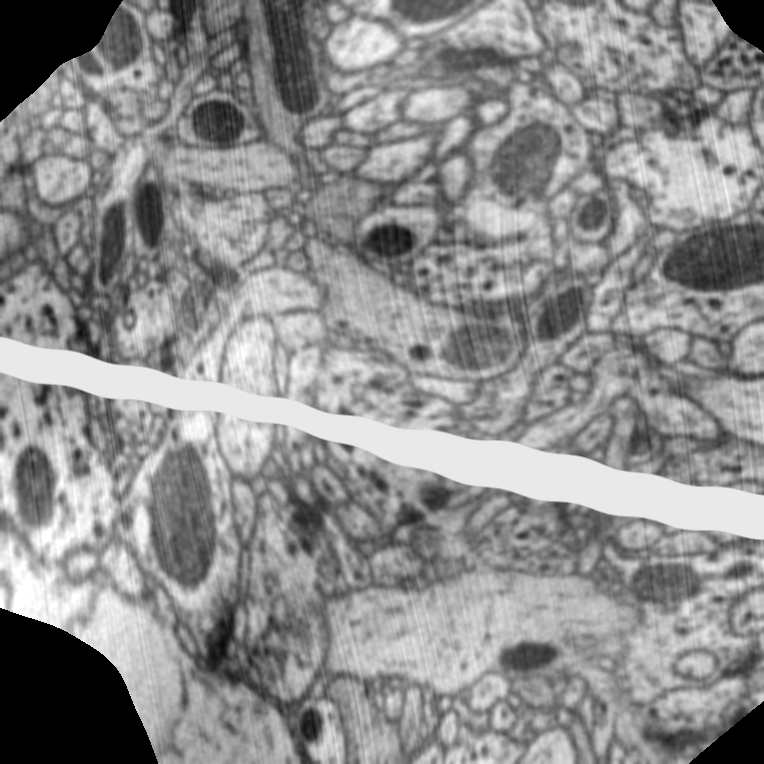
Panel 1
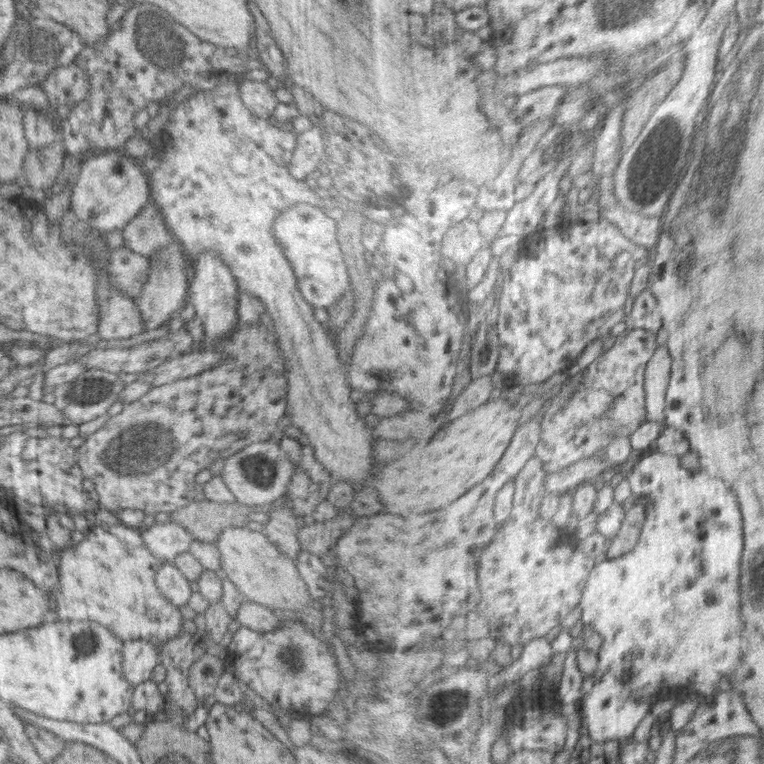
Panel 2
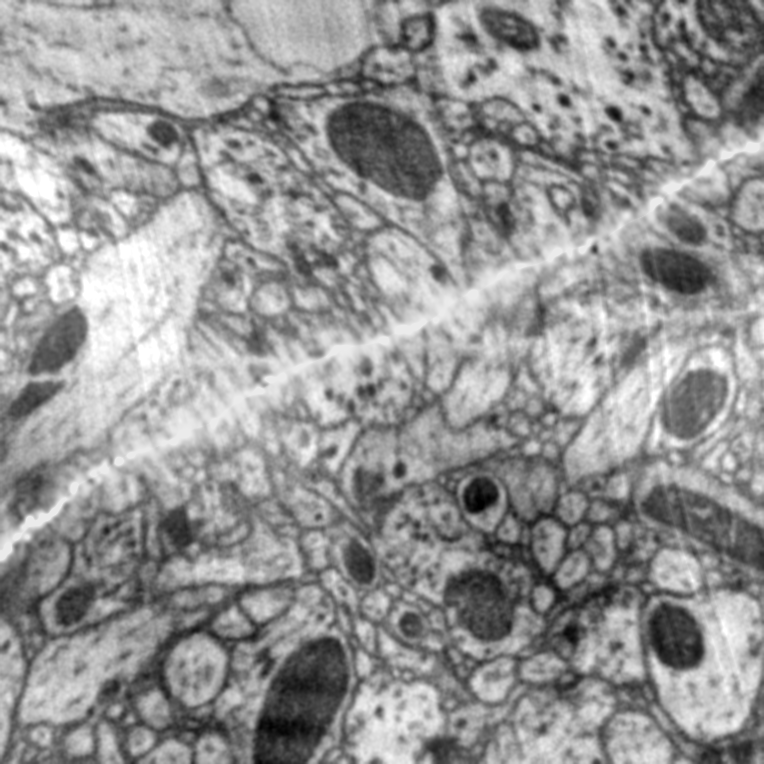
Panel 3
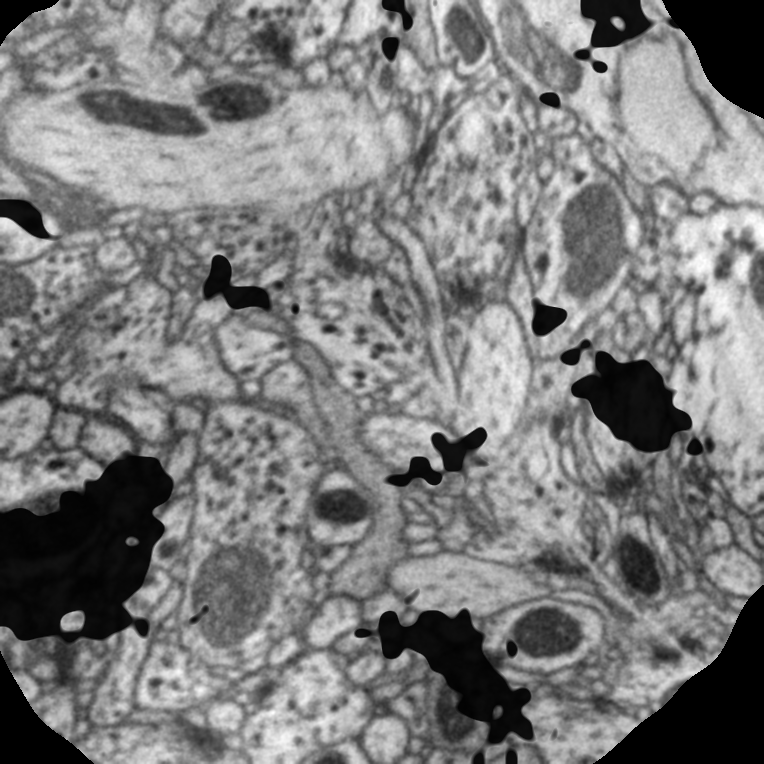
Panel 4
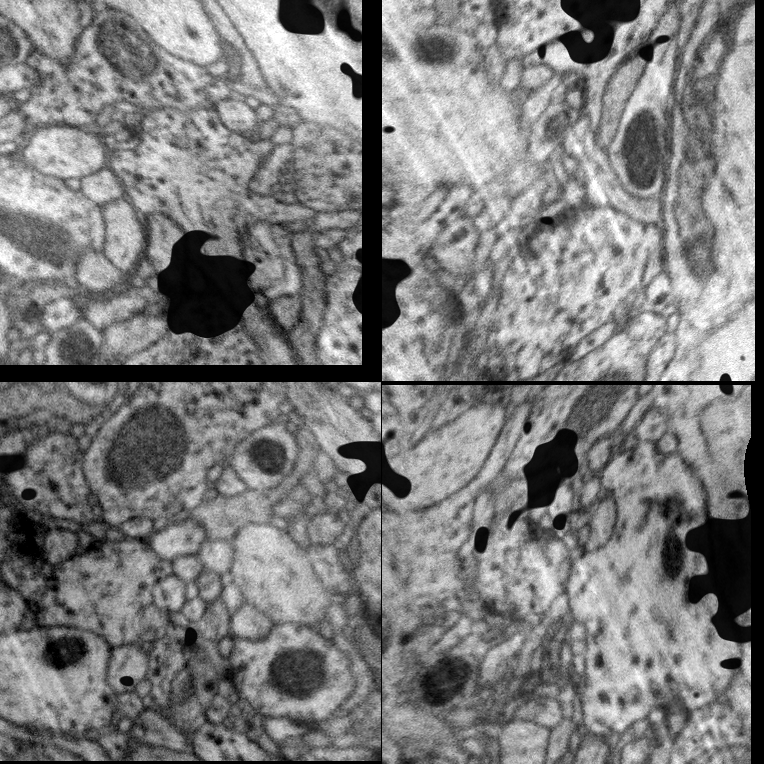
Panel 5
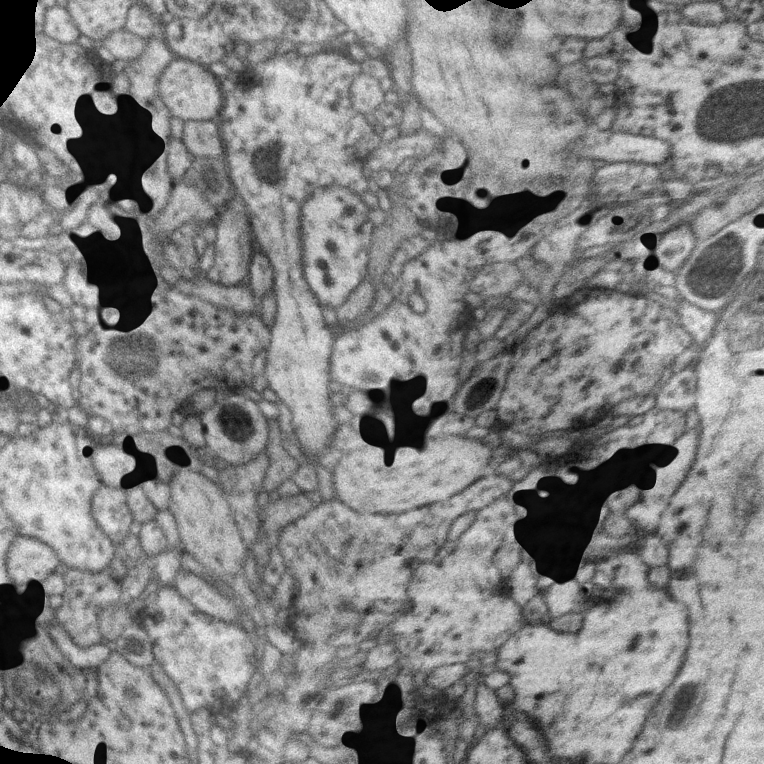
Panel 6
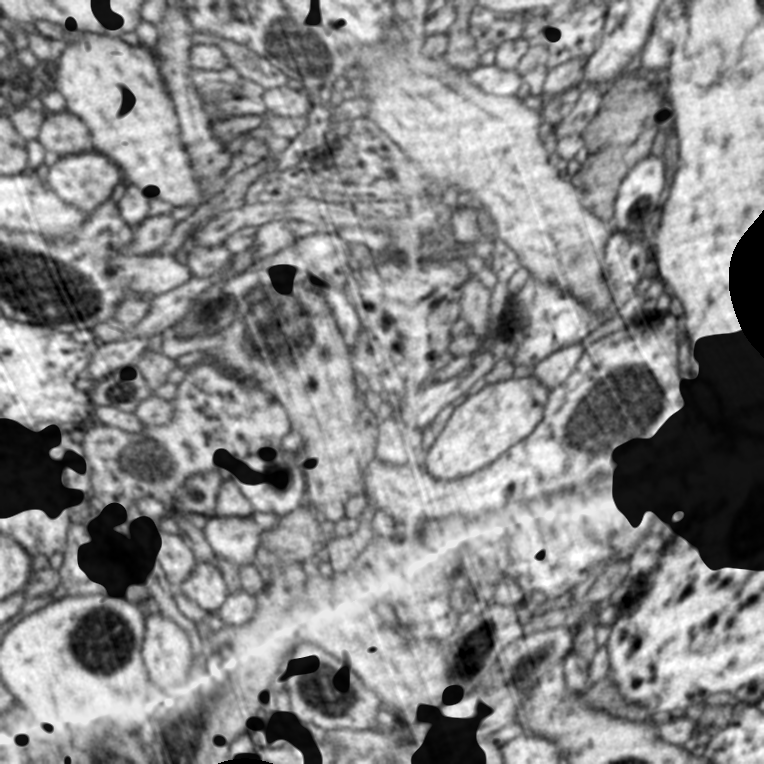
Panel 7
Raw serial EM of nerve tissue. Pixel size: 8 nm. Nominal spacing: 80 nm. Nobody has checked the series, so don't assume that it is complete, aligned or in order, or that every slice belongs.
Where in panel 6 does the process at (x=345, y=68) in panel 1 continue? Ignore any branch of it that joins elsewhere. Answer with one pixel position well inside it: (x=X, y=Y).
(x=30, y=560)

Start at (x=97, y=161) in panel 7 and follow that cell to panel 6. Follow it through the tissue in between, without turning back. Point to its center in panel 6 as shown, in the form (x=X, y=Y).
(x=191, y=92)

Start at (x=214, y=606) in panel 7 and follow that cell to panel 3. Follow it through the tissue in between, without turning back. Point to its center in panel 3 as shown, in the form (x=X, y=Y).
(x=602, y=544)

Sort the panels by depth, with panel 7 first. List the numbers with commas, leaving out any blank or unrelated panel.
7, 1, 3, 4, 5, 2, 6

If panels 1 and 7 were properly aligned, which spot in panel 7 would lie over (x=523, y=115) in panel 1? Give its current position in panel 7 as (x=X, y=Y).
(x=127, y=489)

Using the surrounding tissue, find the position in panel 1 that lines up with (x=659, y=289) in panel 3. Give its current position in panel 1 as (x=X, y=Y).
(x=165, y=208)

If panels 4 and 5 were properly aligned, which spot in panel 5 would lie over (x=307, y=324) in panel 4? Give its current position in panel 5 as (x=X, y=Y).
(x=336, y=282)

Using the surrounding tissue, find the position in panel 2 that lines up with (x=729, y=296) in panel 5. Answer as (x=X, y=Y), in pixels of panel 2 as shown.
(x=709, y=319)

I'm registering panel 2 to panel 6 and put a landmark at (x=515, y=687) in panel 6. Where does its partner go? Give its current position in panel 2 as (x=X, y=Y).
(x=605, y=633)

